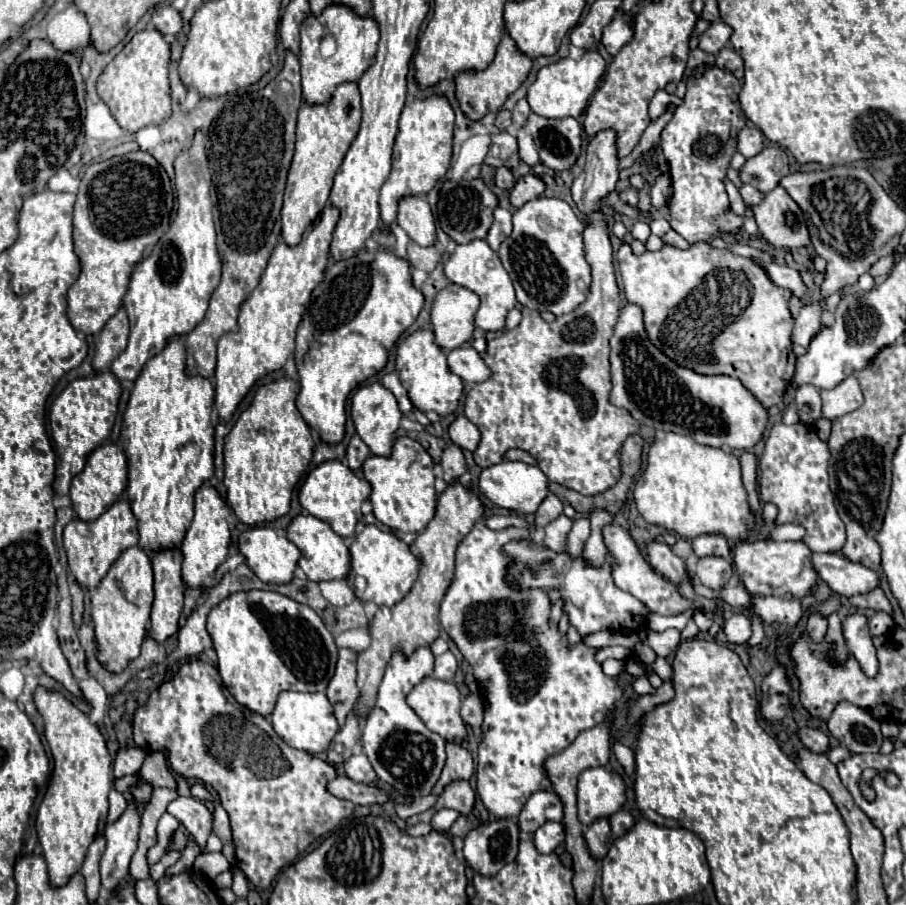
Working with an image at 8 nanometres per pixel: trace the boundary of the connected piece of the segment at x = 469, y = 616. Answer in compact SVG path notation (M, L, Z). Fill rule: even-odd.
M477 522L457 546L455 578L439 612L441 626L471 664L473 674L489 702L483 724L487 730L477 752L477 792L493 818L515 818L533 792L551 790L551 782L543 770L543 760L565 750L583 730L603 722L605 714L621 698L621 688L615 678L605 676L601 664L593 660L595 650L581 642L575 648L569 648L565 638L557 634L557 628L549 626L547 620L551 602L547 592L517 592L505 582L509 560L501 554L501 546L509 540L521 538L529 538L523 528L505 528L495 532L483 522Z

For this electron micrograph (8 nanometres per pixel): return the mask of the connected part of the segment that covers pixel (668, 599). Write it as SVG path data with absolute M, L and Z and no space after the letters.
M605 526L603 528L603 538L605 538L605 544L607 544L607 550L611 552L613 556L613 580L615 584L621 588L621 590L627 590L631 592L635 598L639 598L647 608L651 608L655 614L663 614L663 616L669 616L669 614L677 614L677 612L685 612L691 608L689 600L685 600L675 586L671 586L669 582L663 580L663 576L655 574L655 570L647 564L647 560L643 558L643 554L639 552L639 548L635 546L635 542L631 540L631 536L621 528L621 526Z

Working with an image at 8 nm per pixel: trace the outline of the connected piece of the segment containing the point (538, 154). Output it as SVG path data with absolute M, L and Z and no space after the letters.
M531 114L527 118L527 124L517 132L519 140L519 156L525 164L537 166L543 164L555 172L567 170L575 164L579 152L581 152L581 126L575 118L543 118L537 114Z

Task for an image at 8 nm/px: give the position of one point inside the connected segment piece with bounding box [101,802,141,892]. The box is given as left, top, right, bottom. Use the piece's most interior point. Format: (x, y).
(121, 837)

